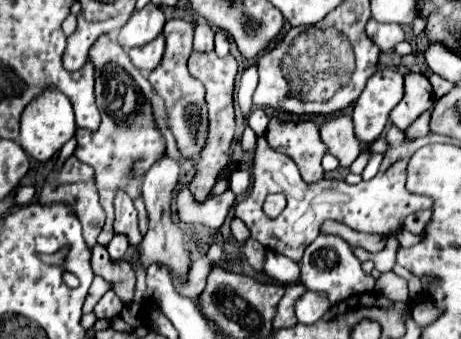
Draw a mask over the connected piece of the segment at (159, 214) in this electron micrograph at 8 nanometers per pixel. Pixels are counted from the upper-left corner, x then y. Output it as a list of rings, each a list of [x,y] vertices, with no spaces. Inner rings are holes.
[[[164,155],[160,157],[152,169],[146,173],[144,177],[144,185],[142,185],[142,199],[146,203],[146,211],[150,217],[150,227],[148,233],[144,235],[144,241],[138,245],[138,259],[142,261],[142,267],[148,267],[152,263],[160,263],[166,265],[178,279],[180,283],[188,281],[188,271],[190,271],[190,247],[186,245],[186,237],[184,231],[178,229],[178,225],[172,223],[172,215],[170,215],[170,201],[172,201],[172,191],[178,185],[178,163]]]

